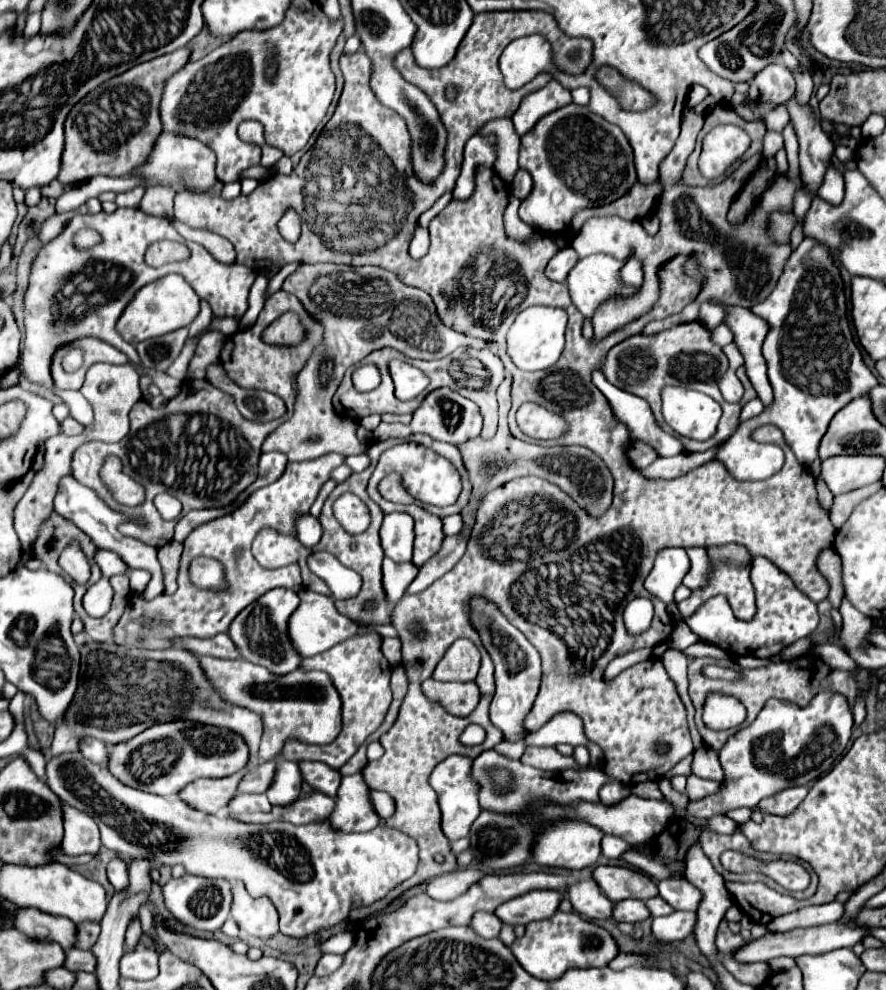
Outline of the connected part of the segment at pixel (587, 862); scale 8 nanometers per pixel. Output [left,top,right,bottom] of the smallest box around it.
[533,822,601,870]

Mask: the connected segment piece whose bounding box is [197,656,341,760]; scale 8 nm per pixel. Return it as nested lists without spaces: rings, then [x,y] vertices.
[[[197,656],[197,660],[221,700],[249,708],[261,716],[261,760],[273,760],[287,738],[297,738],[307,744],[329,744],[337,738],[341,730],[341,700],[325,672],[303,672],[297,668],[287,676],[275,676],[267,668],[249,664],[247,660],[221,660],[213,656]]]

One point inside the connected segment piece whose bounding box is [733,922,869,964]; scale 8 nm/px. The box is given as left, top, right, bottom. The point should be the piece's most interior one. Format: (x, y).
(794, 943)

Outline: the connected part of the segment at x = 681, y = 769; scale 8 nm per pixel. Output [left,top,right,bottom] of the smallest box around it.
[663,754,693,780]

